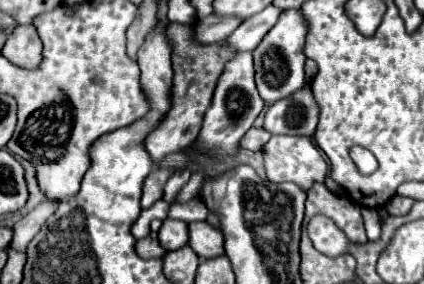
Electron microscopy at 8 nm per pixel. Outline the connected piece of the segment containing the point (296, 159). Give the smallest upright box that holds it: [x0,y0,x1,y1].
[264,136,328,190]

